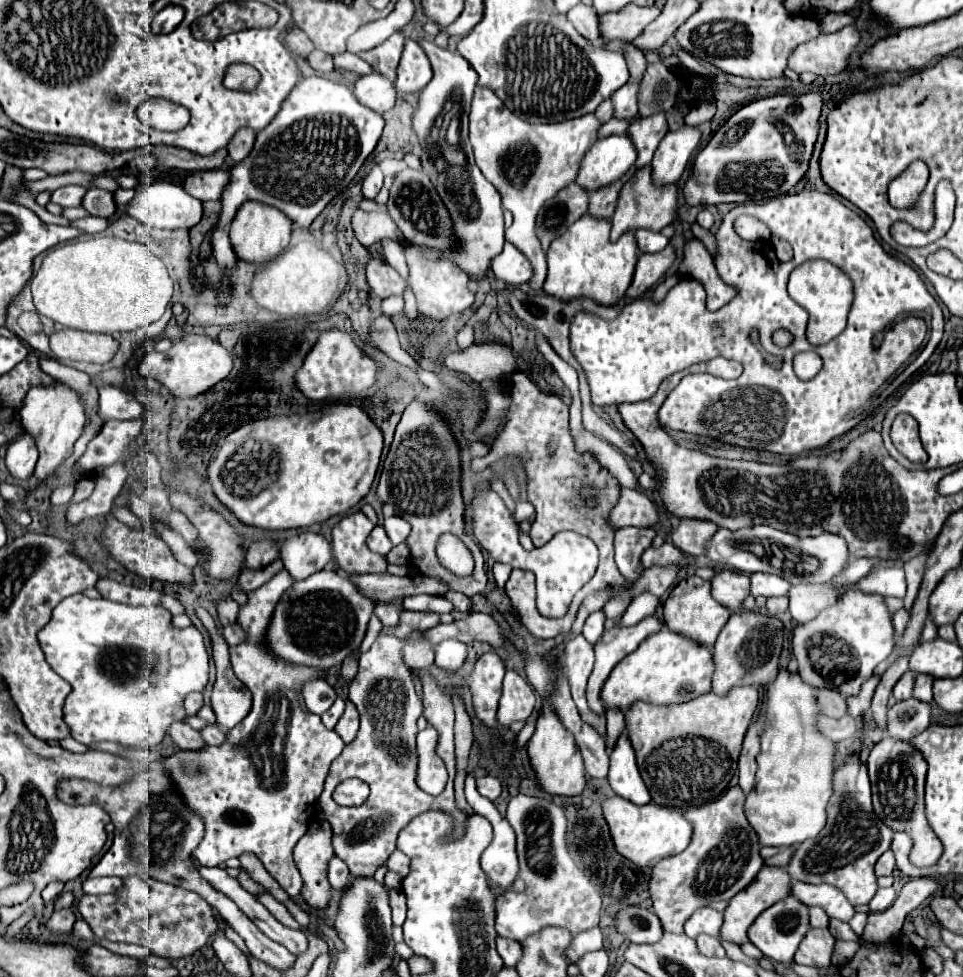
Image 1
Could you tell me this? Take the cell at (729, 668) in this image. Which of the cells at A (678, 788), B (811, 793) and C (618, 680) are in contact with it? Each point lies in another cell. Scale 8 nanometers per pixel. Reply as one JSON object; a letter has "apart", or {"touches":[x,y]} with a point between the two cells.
{"A":{"touches":[735,686]},"B":{"touches":[775,678]},"C":{"touches":[714,668]}}

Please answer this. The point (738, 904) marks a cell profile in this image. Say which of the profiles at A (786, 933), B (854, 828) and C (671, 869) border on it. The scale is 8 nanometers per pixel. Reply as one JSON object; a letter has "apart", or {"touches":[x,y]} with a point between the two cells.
{"A":{"touches":[762,912]},"B":{"touches":[789,874]},"C":{"touches":[749,884]}}

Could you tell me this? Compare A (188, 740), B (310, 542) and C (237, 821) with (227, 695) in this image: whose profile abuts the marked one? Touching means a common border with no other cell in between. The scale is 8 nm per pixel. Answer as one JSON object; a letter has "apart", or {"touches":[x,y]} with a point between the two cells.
{"A":"apart","B":"apart","C":{"touches":[244,686]}}

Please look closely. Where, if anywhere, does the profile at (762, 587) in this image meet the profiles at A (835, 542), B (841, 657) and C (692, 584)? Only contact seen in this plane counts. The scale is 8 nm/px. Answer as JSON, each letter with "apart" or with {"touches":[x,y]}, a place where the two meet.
{"A":{"touches":[774,574]},"B":"apart","C":"apart"}

